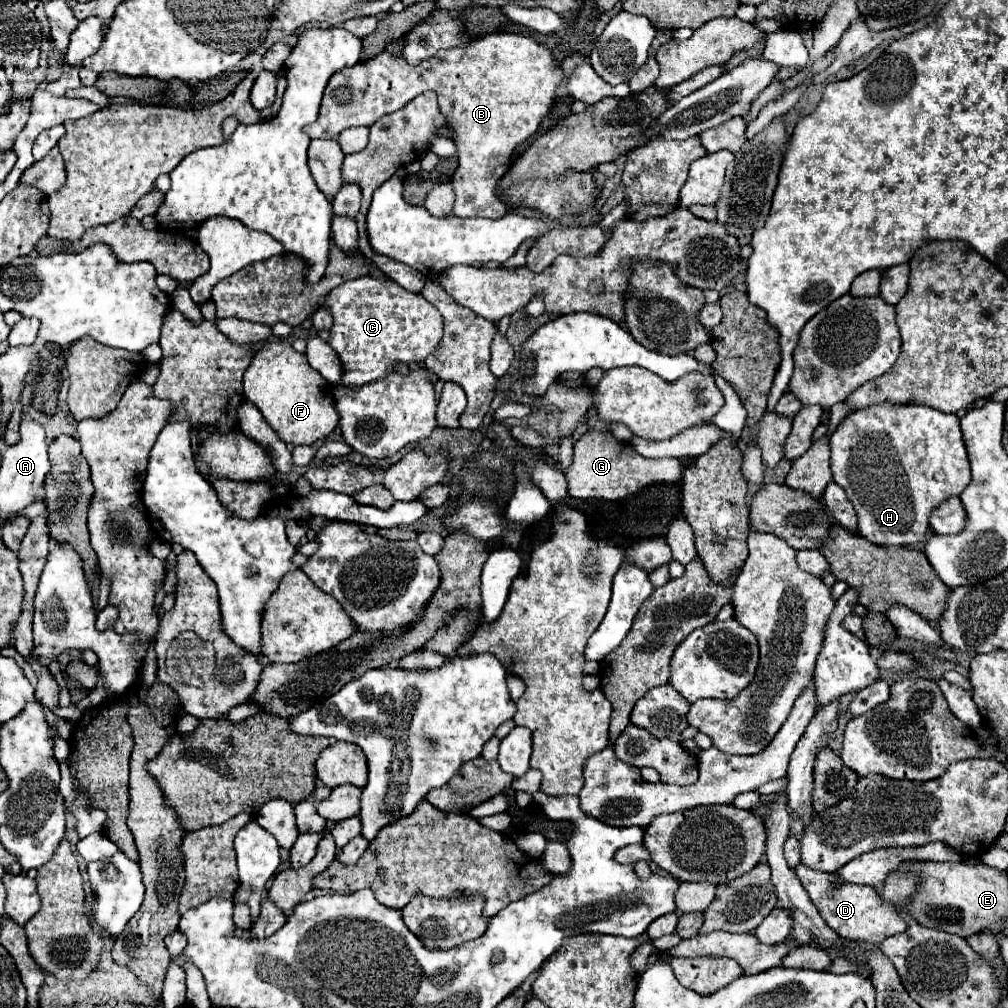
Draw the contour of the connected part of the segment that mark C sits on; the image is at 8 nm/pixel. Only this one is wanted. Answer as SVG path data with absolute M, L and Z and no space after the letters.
M360 277L338 285L326 295L324 307L330 307L334 325L328 345L342 361L344 375L334 387L356 389L384 379L400 363L418 363L438 347L442 339L442 315L420 293L410 293L392 280Z

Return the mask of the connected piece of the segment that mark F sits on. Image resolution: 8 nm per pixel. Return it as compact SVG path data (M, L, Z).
M268 341L260 347L244 373L244 395L258 407L278 437L292 445L314 445L324 441L338 425L332 385L326 383L326 379L308 365L304 353L294 351L290 343Z

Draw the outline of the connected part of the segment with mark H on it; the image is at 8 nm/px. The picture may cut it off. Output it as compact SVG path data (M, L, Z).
M890 403L856 409L830 437L830 467L834 481L846 491L858 515L858 531L874 545L916 545L928 535L930 513L946 499L958 497L970 483L970 465L960 433L960 419L954 413L942 413L928 405Z

